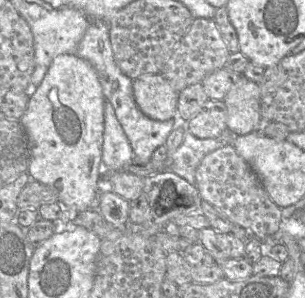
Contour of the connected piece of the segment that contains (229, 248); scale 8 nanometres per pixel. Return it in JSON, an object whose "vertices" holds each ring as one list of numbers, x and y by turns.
{"vertices":[[211,227,199,231,199,240,219,265,244,257,247,244,247,240,242,240,232,233,218,232]]}

